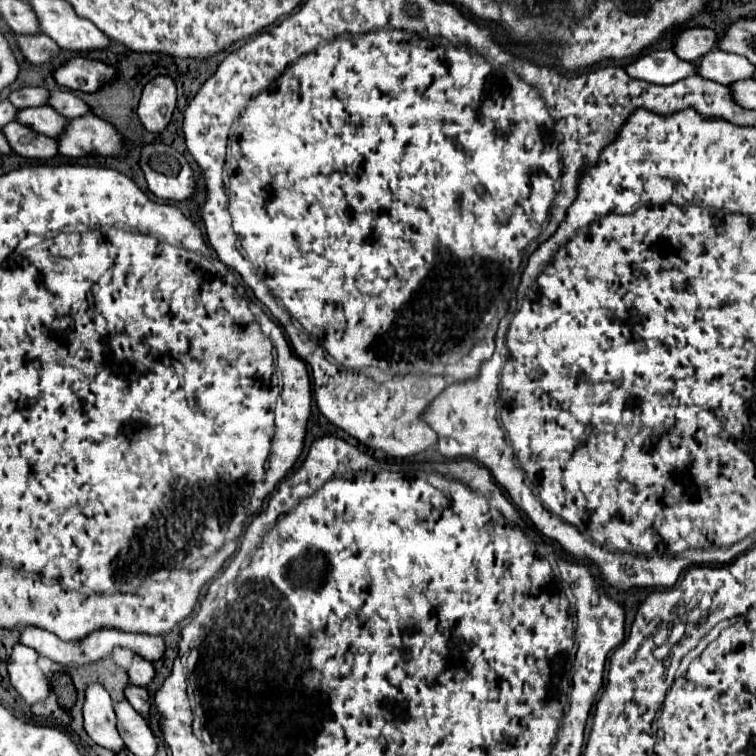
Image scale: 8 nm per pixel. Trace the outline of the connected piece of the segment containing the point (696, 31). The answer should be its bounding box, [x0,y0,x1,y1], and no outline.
[674,27,716,61]

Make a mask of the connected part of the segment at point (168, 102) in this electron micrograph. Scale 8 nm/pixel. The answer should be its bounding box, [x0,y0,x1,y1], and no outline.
[138,77,176,133]

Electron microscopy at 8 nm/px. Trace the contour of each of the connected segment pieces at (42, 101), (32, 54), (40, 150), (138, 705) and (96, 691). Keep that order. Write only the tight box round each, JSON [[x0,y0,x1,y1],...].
[[8,87,50,109],[14,35,60,65],[2,123,58,159],[124,685,150,721],[84,685,126,753]]

